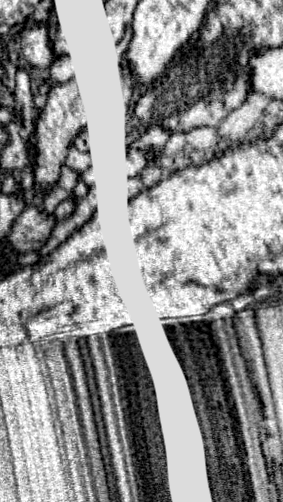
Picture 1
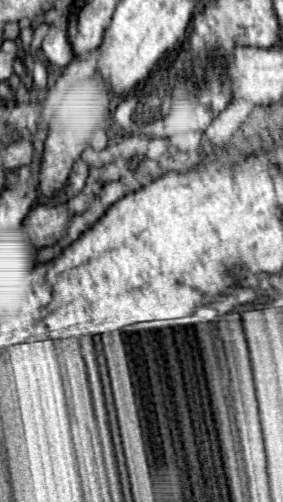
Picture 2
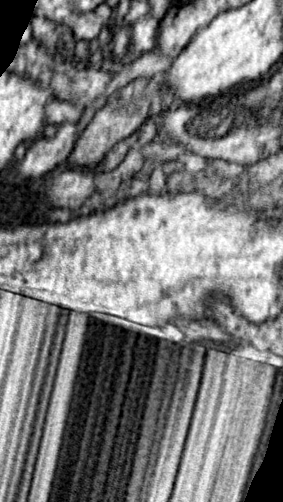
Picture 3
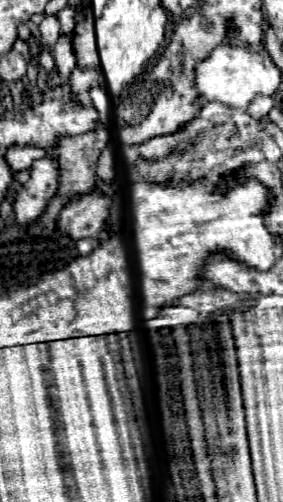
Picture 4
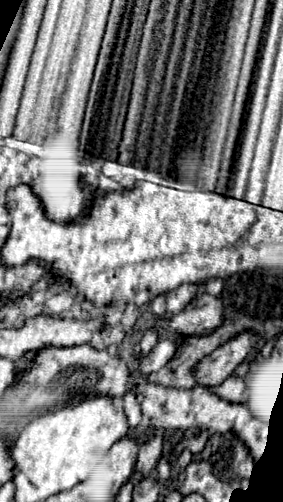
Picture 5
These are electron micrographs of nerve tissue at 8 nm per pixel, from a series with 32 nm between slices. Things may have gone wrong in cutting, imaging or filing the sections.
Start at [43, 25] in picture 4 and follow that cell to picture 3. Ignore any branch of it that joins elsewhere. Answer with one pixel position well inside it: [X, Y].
[139, 8]

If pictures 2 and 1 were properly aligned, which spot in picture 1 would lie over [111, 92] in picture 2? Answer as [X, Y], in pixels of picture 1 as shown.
[130, 88]

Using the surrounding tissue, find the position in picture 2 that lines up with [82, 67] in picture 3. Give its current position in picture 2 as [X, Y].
[13, 107]

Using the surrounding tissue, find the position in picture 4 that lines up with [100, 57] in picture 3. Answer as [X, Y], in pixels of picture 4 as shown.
[38, 90]

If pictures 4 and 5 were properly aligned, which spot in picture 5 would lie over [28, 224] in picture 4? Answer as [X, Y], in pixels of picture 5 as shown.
[252, 326]

